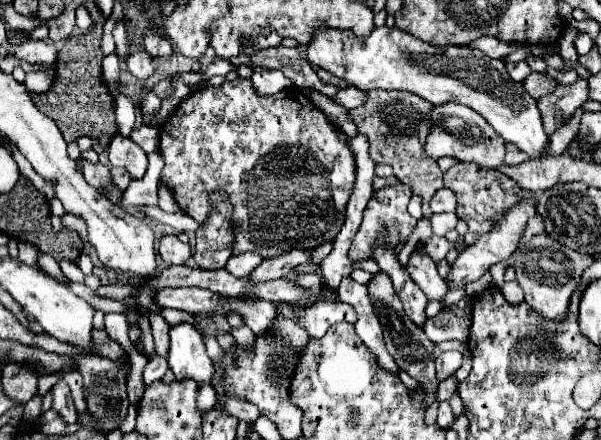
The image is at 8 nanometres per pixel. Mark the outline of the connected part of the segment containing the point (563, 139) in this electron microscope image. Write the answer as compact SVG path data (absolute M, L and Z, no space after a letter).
M582 107L578 108L578 111L574 113L574 117L570 119L570 123L568 125L564 125L560 131L556 131L556 133L552 133L550 137L552 137L552 147L550 147L550 153L552 155L560 155L560 153L564 153L566 151L566 145L570 143L570 139L576 135L576 131L578 131L578 125L580 125L580 117L583 115Z

